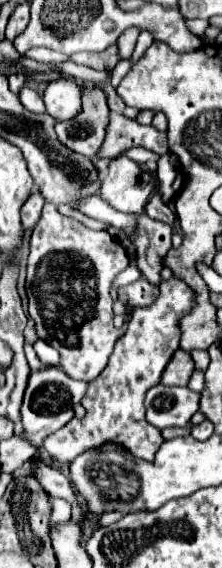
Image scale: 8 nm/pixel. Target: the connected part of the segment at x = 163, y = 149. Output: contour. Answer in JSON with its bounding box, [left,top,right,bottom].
[98,111,170,157]

